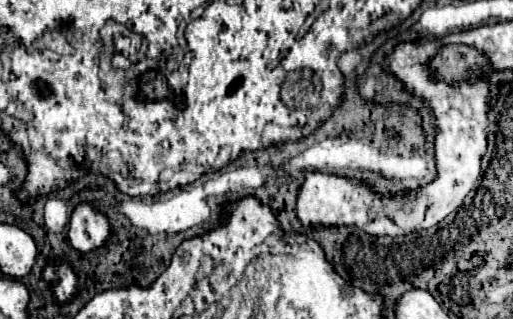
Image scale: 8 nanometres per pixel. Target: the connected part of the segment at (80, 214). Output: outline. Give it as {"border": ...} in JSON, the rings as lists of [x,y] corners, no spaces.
{"border":[[[82,203],[71,215],[67,238],[77,251],[87,253],[101,247],[107,241],[109,231],[111,231],[111,225],[107,217],[95,211],[90,204]]]}

